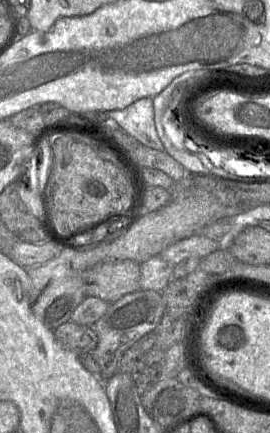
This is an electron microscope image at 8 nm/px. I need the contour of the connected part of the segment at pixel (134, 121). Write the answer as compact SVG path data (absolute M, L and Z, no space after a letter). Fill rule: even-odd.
M152 97L141 98L121 110L108 111L108 116L140 144L164 151L154 123Z

